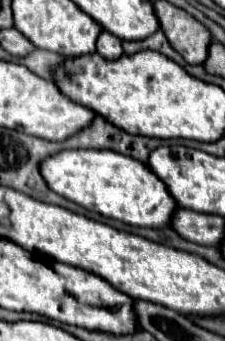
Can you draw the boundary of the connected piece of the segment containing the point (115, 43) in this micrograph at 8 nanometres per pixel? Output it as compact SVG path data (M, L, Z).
M102 31L102 35L98 37L96 47L98 47L98 53L100 53L102 57L106 57L106 59L118 59L118 57L124 55L122 39L114 37L114 35L108 33L108 31Z

